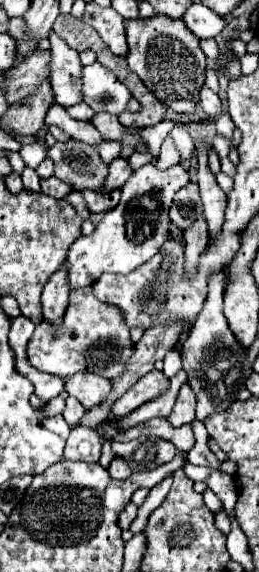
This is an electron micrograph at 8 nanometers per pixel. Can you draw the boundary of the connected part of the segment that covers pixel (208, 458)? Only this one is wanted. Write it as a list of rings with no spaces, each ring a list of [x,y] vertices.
[[[195,419],[191,421],[191,427],[193,427],[193,433],[195,433],[195,445],[193,449],[187,453],[187,461],[193,463],[193,465],[205,465],[205,467],[213,467],[213,469],[219,469],[219,463],[217,463],[217,457],[211,453],[211,449],[207,447],[207,439],[209,439],[209,433],[205,429],[205,425]]]

